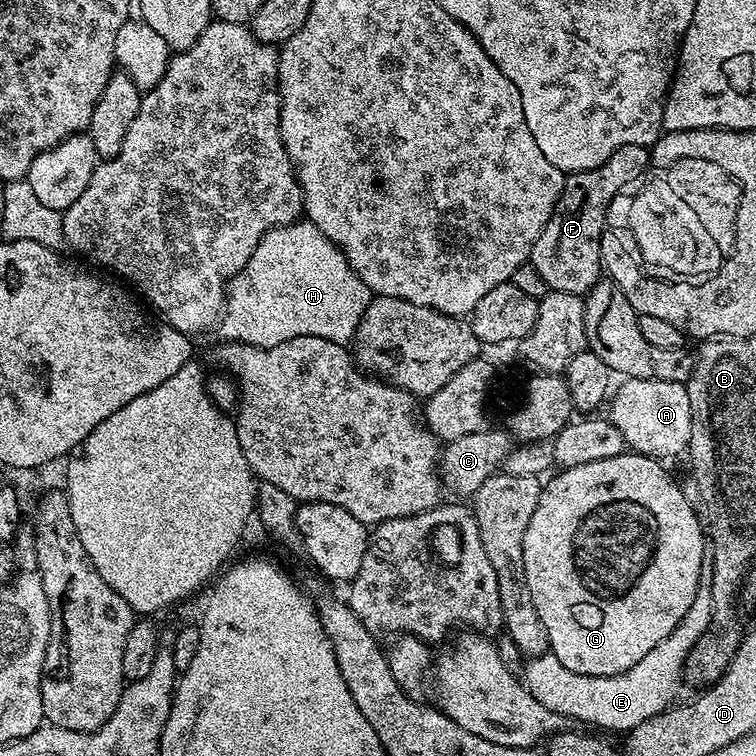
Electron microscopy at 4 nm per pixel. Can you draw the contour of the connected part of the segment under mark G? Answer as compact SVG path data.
M625 450L620 456L602 458L602 462L586 462L586 466L557 471L557 476L549 484L547 482L543 485L537 509L530 518L530 526L526 526L522 542L526 586L530 590L534 610L538 612L538 618L548 635L549 649L556 655L558 662L562 662L566 670L574 670L574 674L613 676L630 670L634 662L642 662L642 658L646 658L646 654L650 654L650 650L654 650L654 646L658 646L658 642L662 642L662 638L666 638L666 634L670 634L670 630L674 630L674 626L682 622L682 614L692 608L694 594L701 591L700 576L704 572L702 558L706 554L706 528L685 489L680 489L675 478L660 464L663 463L659 459Z

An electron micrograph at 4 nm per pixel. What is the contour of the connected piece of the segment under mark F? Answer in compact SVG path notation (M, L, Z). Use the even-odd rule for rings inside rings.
M627 144L610 154L602 166L565 175L562 194L542 234L538 234L530 257L534 270L538 270L548 289L583 297L601 279L600 235L606 230L604 219L608 216L608 207L612 199L631 180L638 179L640 171L649 164L650 152L645 145Z

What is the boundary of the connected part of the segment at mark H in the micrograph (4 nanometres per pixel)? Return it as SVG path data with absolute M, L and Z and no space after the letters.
M304 218L264 233L254 254L250 254L250 262L246 262L246 266L229 280L222 313L223 335L255 348L278 346L278 342L290 342L290 338L303 336L326 338L335 344L347 345L355 337L358 322L362 322L362 314L372 298L373 293L368 291L362 278L354 274L342 250L338 250L318 226Z

